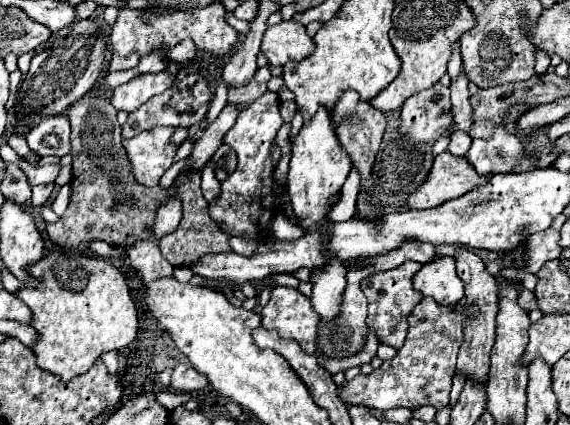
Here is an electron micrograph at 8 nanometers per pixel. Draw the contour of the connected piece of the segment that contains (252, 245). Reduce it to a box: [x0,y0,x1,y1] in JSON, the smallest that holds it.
[229,237,260,256]

